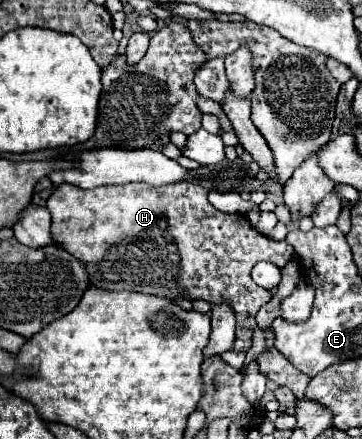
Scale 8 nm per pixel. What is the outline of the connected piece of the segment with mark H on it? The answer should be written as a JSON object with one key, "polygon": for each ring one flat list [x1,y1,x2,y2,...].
{"polygon":[[176,182,166,186,122,184,98,186,92,190,62,184,48,198,46,208,52,214,54,244,62,246,62,250,84,262,88,280,94,288,154,294,172,302,176,302,176,298,206,300,210,304,230,302,236,314,236,340,232,346,236,352,248,352,252,348,256,312,272,298,270,290,260,288,250,278,252,266,260,260,266,260,282,270,294,254,294,248,288,242,276,242,252,228,244,214,224,214,216,210,208,202,206,190,192,182]]}

